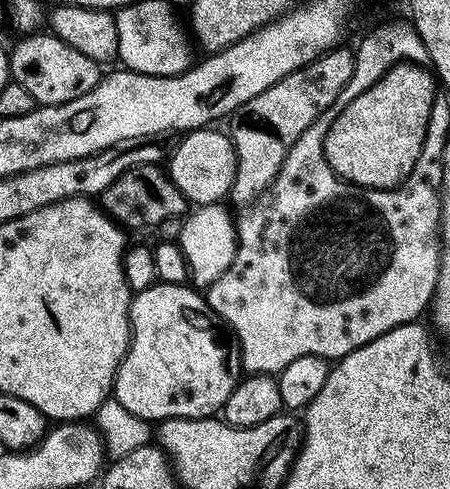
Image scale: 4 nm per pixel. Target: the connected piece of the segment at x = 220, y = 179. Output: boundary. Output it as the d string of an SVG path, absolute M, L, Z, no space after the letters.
M209 126L187 131L181 137L183 139L175 148L170 162L168 158L166 164L166 171L171 180L180 188L187 201L196 206L221 203L229 195L235 182L238 167L235 146L225 131L214 129L218 128Z

